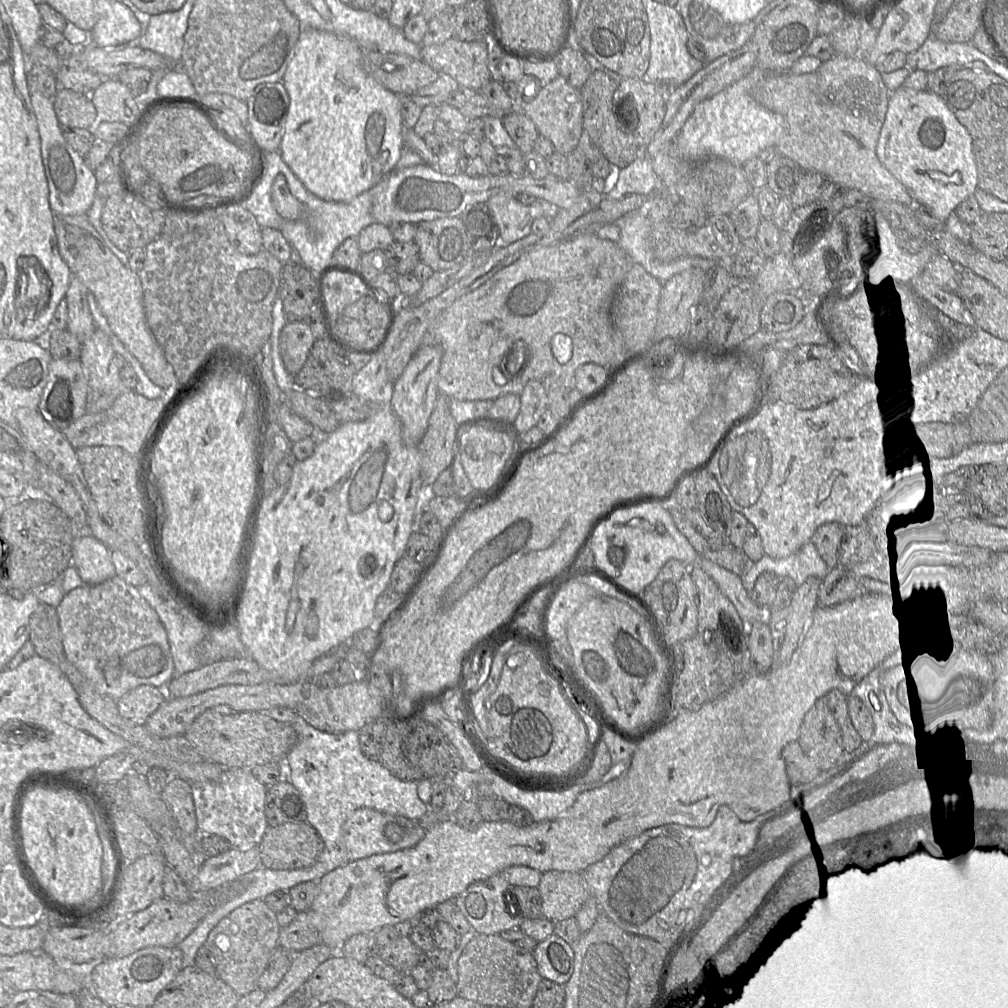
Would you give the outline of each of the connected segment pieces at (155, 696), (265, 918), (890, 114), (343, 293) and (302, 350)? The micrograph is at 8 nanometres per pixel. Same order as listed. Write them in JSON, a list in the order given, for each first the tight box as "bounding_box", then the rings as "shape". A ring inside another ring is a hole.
[{"bounding_box":[117,685,167,725],"shape":[[[140,685],[117,700],[120,715],[137,725],[144,725],[147,718],[167,698],[164,688]]]},{"bounding_box":[204,900,279,997],"shape":[[[253,900],[233,910],[209,933],[204,944],[214,963],[216,976],[239,997],[258,989],[258,980],[279,947],[279,933],[276,913],[263,900]]]},{"bounding_box":[876,87,978,223],"shape":[[[904,87],[890,93],[876,147],[877,156],[905,186],[916,205],[925,206],[945,223],[950,214],[978,188],[972,137],[940,95]]]},{"bounding_box":[323,270,388,349],"shape":[[[328,270],[323,279],[323,293],[332,336],[355,349],[368,349],[380,341],[387,327],[388,310],[383,300],[368,290],[359,275]]]},{"bounding_box":[279,321,315,377],"shape":[[[303,321],[287,322],[280,333],[279,350],[286,370],[294,377],[303,368],[315,342]]]}]

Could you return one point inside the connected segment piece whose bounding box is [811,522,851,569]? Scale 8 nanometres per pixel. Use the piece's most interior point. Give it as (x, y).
(827, 538)

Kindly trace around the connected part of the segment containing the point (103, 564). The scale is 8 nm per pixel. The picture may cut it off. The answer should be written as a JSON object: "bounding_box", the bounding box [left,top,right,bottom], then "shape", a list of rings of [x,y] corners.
{"bounding_box":[72,536,115,585],"shape":[[[94,536],[75,537],[73,541],[72,566],[83,581],[84,585],[96,585],[114,576],[115,568],[111,562],[110,549]]]}

